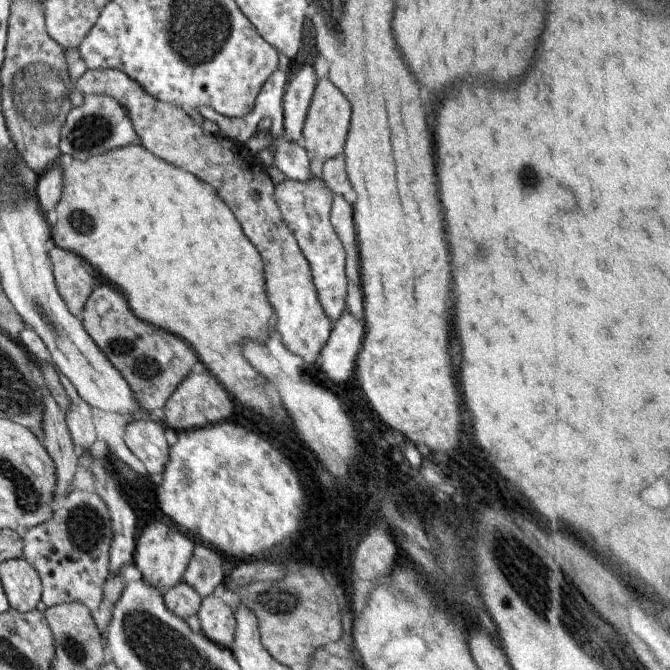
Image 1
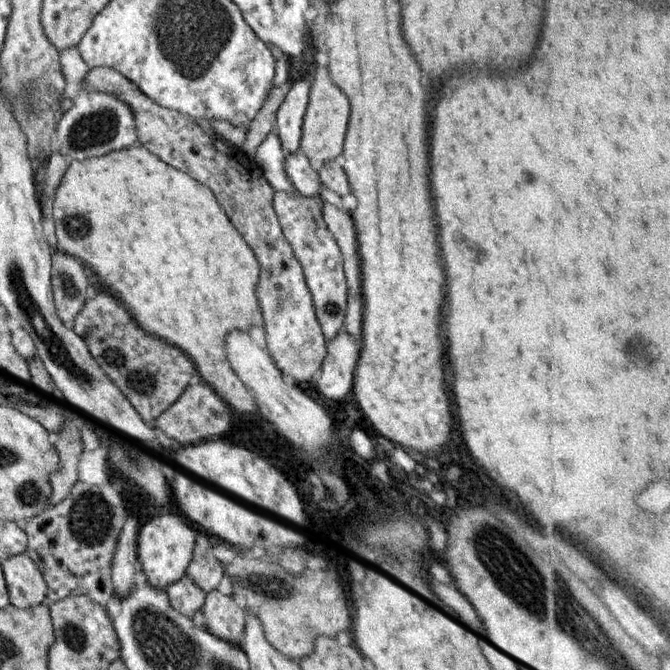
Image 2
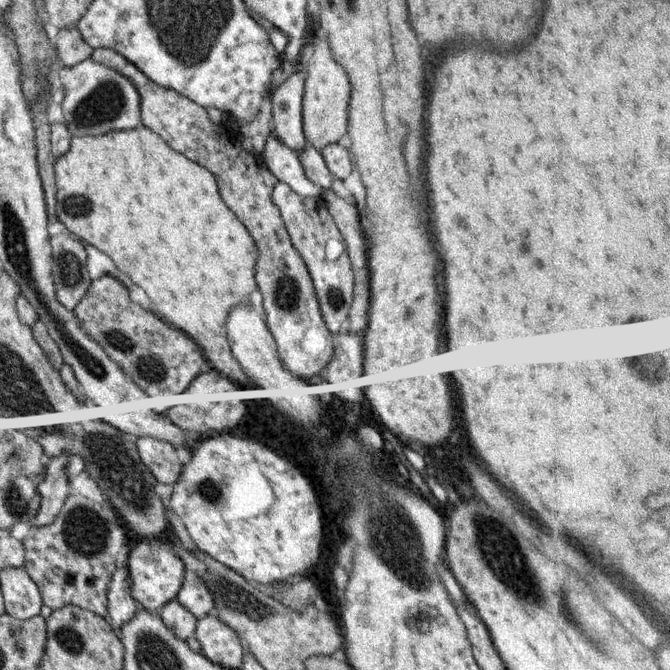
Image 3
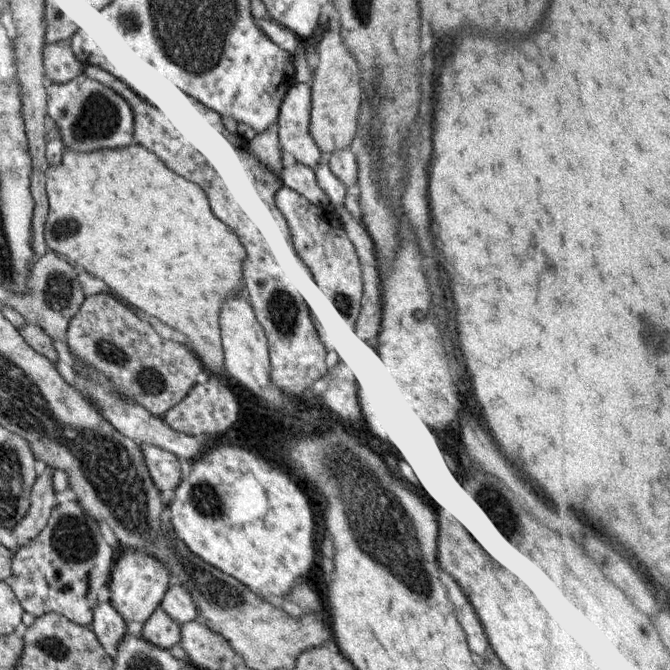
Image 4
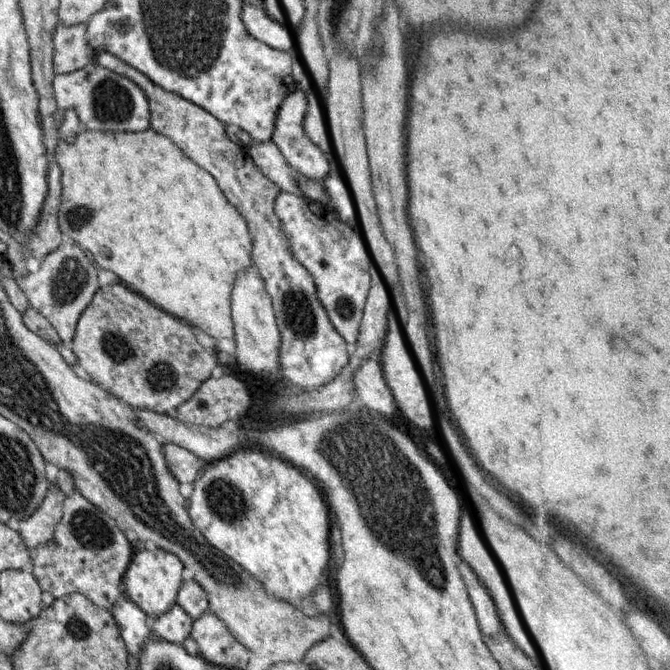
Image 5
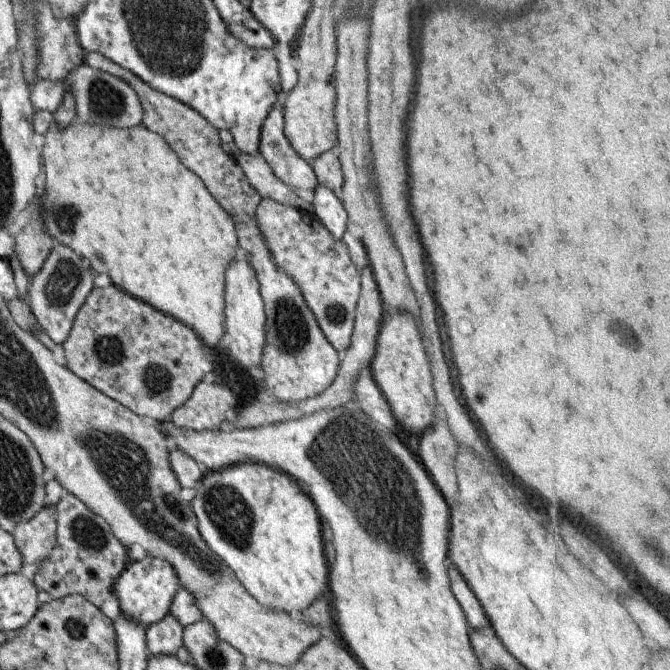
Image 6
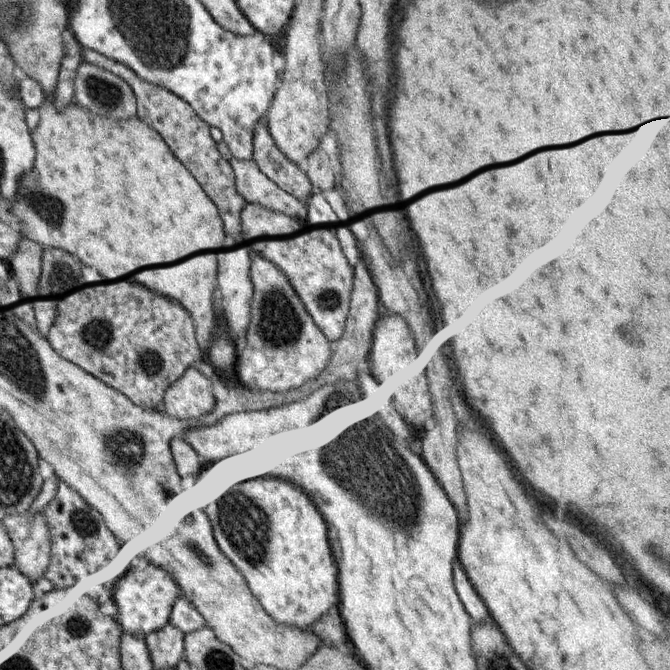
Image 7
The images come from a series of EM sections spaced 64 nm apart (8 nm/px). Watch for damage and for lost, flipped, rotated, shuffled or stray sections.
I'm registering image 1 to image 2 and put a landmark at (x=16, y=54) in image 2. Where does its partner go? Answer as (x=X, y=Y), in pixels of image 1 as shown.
(x=18, y=50)

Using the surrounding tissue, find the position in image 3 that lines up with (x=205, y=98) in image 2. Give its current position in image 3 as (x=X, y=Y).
(x=205, y=81)

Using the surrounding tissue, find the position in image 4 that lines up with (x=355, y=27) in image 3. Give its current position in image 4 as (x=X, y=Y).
(x=368, y=33)

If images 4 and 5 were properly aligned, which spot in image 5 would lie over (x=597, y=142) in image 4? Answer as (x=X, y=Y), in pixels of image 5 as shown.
(x=584, y=152)

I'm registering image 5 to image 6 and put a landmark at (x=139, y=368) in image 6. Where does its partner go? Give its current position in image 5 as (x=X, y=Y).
(x=144, y=366)

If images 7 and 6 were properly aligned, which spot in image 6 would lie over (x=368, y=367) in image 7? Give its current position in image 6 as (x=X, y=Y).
(x=374, y=379)

